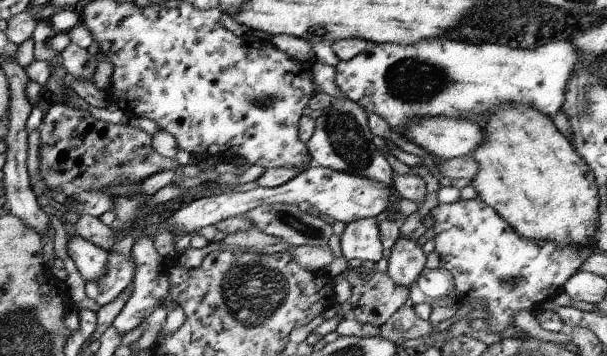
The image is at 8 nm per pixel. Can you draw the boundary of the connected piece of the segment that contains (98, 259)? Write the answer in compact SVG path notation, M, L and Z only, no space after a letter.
M70 236L66 242L66 254L76 266L84 282L98 280L104 276L106 270L106 256L108 251L94 246L80 236Z

